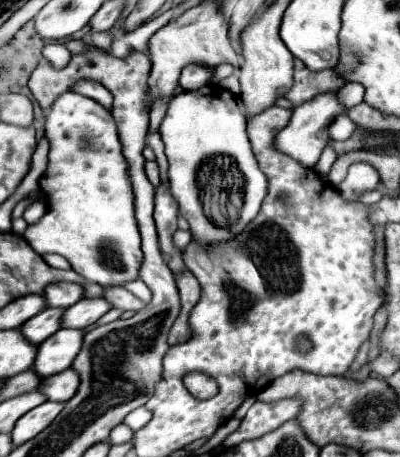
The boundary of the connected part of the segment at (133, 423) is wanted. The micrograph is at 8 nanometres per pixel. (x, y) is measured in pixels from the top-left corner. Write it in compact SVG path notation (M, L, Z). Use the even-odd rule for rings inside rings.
M139 407L139 409L135 409L133 413L129 413L123 423L129 425L133 431L139 431L139 429L145 427L149 421L151 421L151 411L145 409L145 407Z

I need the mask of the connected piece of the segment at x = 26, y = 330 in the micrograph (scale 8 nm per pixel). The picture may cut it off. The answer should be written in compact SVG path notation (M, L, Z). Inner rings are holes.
M49 307L49 309L45 309L43 313L39 313L39 315L35 315L33 319L29 319L27 323L23 323L23 327L19 329L31 343L35 343L35 345L39 345L39 343L43 343L47 337L51 337L53 333L57 333L61 327L59 327L59 323L61 323L61 317L63 317L63 311L65 309L53 309L53 307Z

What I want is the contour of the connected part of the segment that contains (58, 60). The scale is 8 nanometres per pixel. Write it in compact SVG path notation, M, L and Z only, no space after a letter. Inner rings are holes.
M63 43L45 45L43 55L53 63L53 67L65 67L69 63L69 59L71 59L71 53L67 51L67 47Z

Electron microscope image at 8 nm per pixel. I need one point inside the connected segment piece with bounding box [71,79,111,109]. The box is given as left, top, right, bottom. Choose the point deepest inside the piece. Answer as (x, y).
(96, 91)

